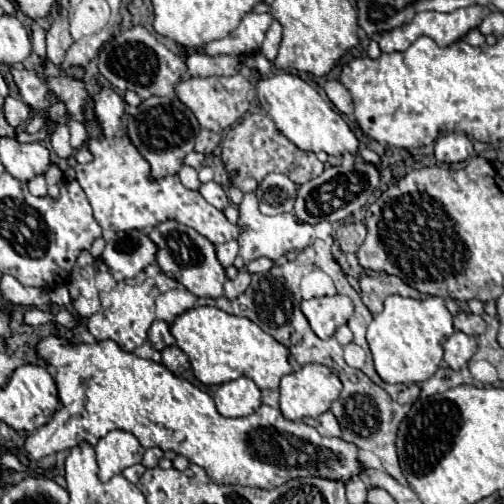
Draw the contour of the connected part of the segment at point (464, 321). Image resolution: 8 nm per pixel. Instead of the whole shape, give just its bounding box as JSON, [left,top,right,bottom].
[454,311,486,335]

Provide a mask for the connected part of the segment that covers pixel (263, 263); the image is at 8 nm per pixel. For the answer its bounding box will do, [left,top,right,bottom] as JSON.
[246,257,274,273]

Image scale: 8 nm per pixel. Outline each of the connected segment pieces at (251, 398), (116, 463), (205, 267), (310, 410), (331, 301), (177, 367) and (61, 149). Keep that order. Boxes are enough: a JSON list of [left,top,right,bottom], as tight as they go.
[[214,377,262,417],[94,431,146,481],[148,221,226,299],[280,363,342,419],[300,295,354,339],[162,347,190,377],[50,125,74,157]]

